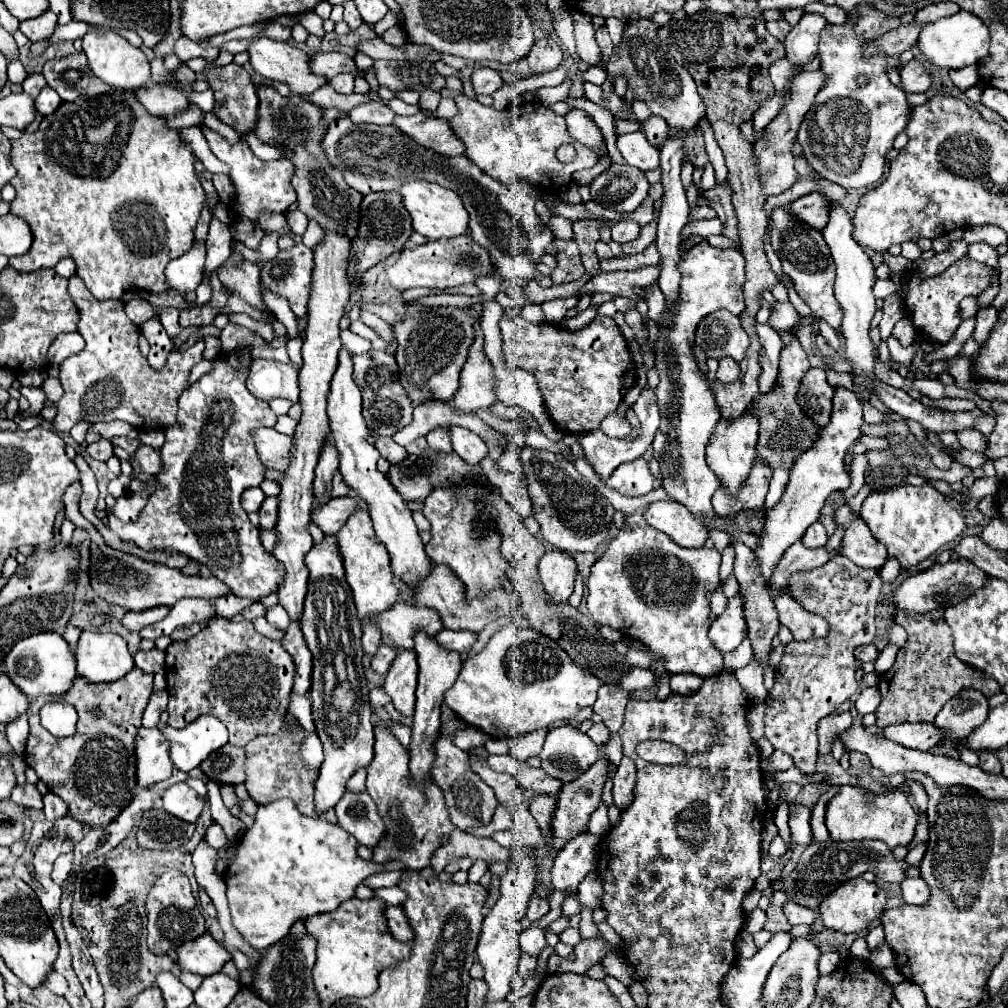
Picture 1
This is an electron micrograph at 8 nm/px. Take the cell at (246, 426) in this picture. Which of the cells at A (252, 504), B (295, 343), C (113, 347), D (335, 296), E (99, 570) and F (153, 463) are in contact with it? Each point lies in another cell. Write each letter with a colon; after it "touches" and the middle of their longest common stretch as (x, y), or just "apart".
A: touches (242, 494)
B: apart
C: touches (177, 409)
D: touches (283, 568)
E: touches (222, 582)
F: touches (160, 462)

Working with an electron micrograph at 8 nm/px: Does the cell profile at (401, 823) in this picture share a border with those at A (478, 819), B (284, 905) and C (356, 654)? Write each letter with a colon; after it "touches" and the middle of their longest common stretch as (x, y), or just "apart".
A: touches (445, 804)
B: touches (386, 864)
C: touches (373, 745)

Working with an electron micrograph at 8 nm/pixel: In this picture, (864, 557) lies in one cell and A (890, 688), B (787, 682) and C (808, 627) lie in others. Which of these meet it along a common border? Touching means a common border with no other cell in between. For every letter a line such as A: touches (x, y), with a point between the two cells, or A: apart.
A: apart
B: touches (857, 564)
C: apart

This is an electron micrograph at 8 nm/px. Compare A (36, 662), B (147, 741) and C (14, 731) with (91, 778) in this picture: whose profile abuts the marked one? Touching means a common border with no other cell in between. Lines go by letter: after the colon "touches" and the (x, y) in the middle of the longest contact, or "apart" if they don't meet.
A: touches (55, 695)
B: touches (136, 756)
C: touches (28, 733)

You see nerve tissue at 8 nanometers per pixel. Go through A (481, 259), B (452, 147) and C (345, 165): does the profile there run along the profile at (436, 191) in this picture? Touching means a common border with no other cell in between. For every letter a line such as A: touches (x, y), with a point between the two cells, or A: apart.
A: touches (447, 237)
B: apart
C: touches (447, 188)

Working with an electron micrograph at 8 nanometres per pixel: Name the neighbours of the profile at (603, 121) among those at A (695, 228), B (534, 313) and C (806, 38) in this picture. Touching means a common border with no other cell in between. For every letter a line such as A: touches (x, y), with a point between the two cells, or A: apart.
A: apart
B: apart
C: apart

